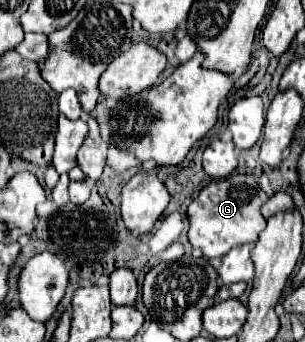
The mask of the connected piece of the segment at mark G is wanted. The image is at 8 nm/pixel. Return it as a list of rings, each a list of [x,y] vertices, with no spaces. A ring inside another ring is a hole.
[[[236,174],[226,180],[214,180],[200,190],[200,194],[188,206],[190,230],[188,240],[194,248],[200,248],[204,256],[222,258],[236,244],[252,244],[258,240],[258,234],[264,230],[266,220],[260,214],[260,206],[268,200],[268,196],[260,190],[254,176]]]

